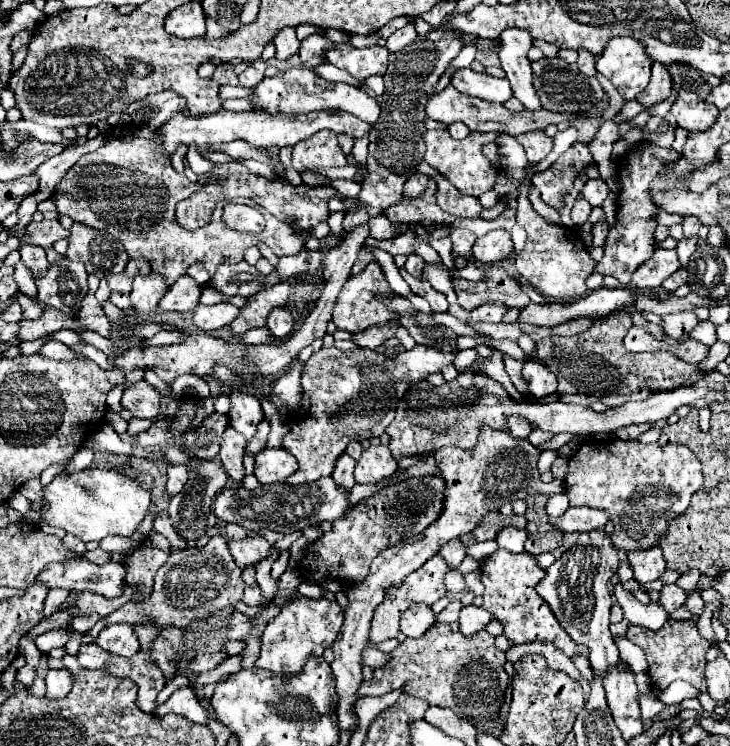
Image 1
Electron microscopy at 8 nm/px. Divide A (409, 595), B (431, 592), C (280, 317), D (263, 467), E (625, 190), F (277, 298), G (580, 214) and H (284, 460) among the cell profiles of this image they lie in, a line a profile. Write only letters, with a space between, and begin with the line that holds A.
A B
C
D H
E
F
G

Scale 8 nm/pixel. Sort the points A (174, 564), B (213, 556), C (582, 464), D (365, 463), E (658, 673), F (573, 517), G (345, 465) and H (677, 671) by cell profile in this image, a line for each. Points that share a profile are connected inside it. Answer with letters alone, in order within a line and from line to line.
A B
C
D
E H
F
G

